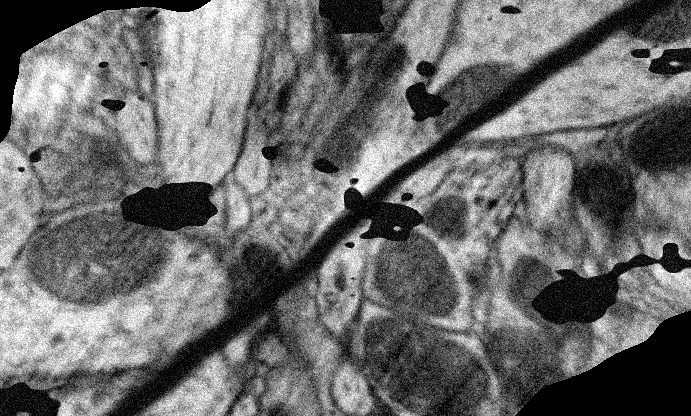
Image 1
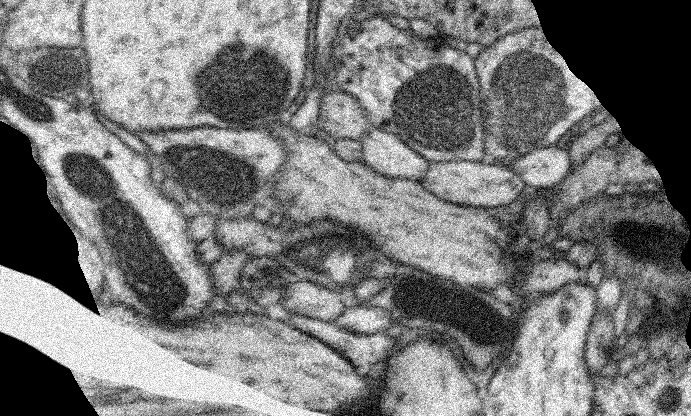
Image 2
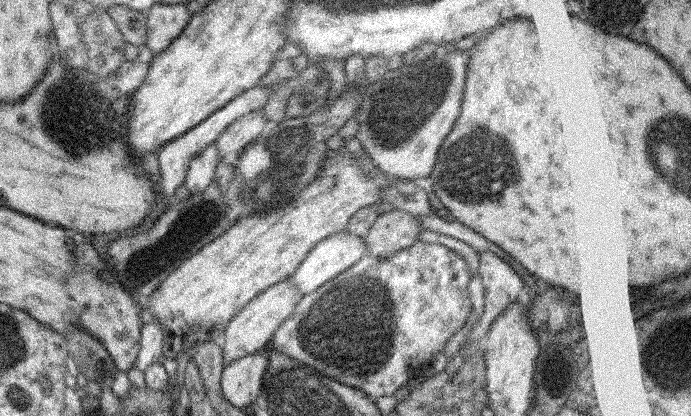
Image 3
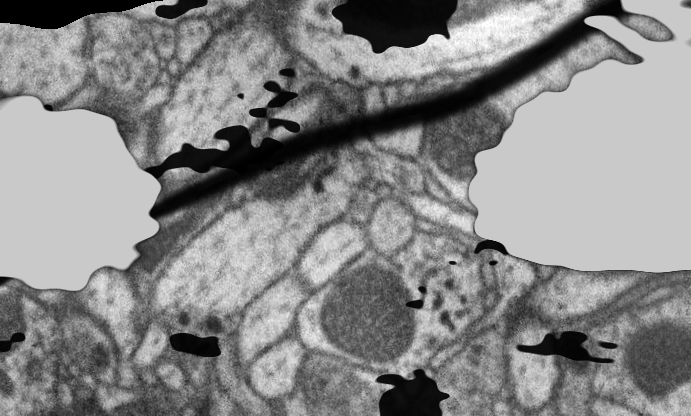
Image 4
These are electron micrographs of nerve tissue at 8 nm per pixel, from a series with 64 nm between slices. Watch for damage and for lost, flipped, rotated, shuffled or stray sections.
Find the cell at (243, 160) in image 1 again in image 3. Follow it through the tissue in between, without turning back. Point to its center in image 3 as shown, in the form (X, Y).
(245, 131)

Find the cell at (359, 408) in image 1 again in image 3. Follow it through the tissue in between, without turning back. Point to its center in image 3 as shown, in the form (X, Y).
(241, 383)

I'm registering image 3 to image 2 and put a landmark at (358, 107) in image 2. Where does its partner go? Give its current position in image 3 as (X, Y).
(402, 244)

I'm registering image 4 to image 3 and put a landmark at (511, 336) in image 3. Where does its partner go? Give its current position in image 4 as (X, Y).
(531, 317)

